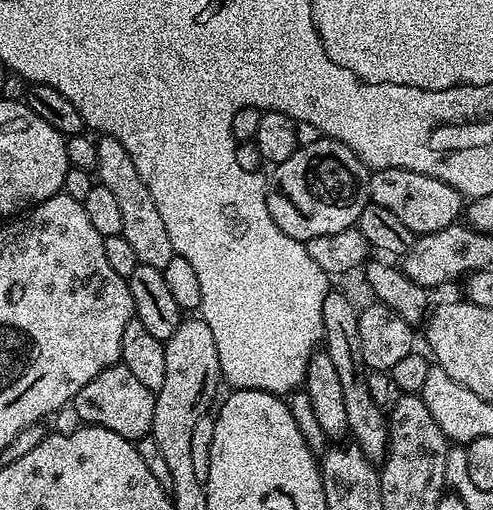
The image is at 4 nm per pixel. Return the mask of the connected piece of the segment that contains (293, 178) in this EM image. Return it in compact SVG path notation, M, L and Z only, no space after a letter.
M322 138L312 144L304 144L285 162L274 165L271 181L265 184L267 189L267 215L273 218L289 238L308 241L322 235L335 234L337 231L353 228L358 225L361 210L369 203L369 178L371 172L359 155L349 146L336 140Z

